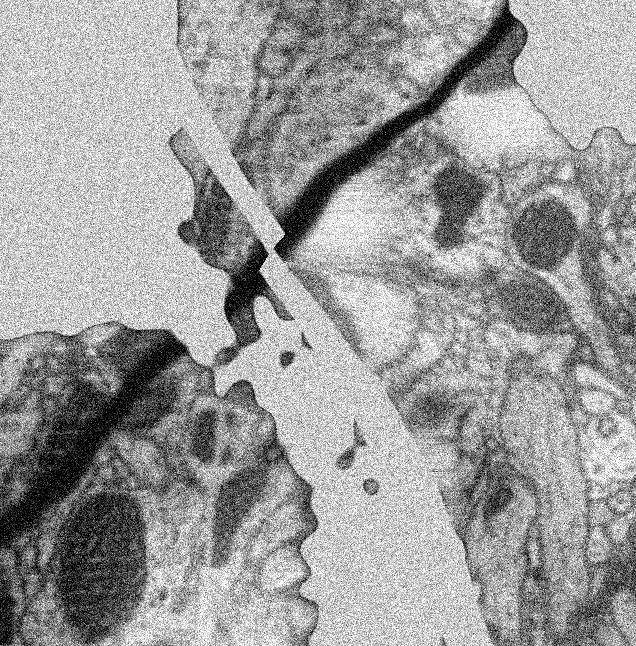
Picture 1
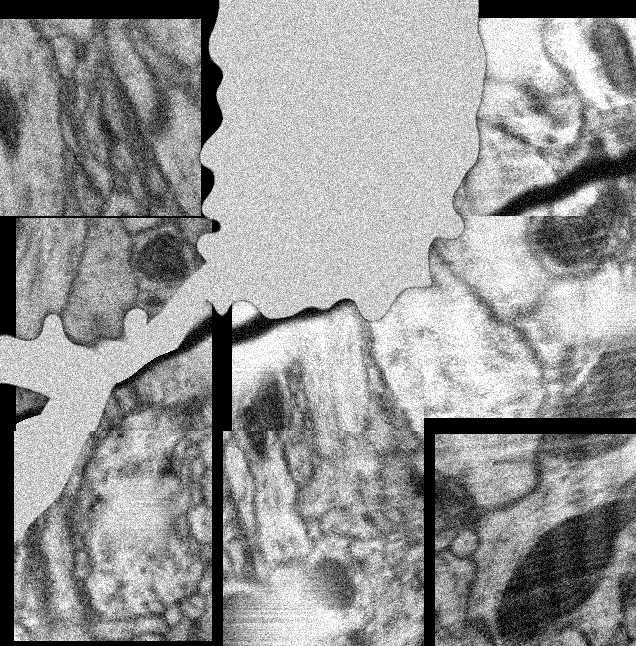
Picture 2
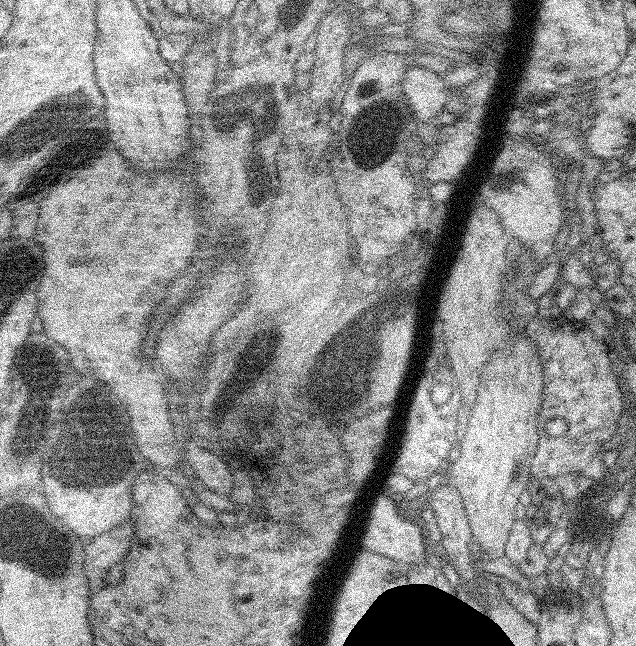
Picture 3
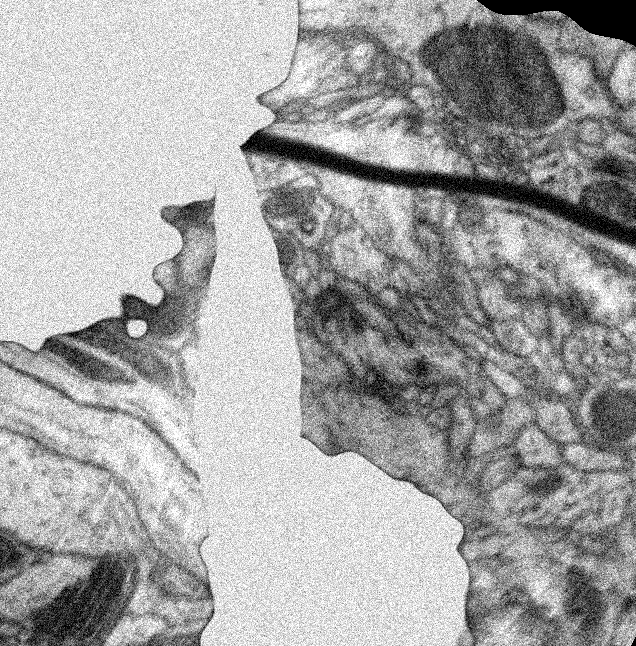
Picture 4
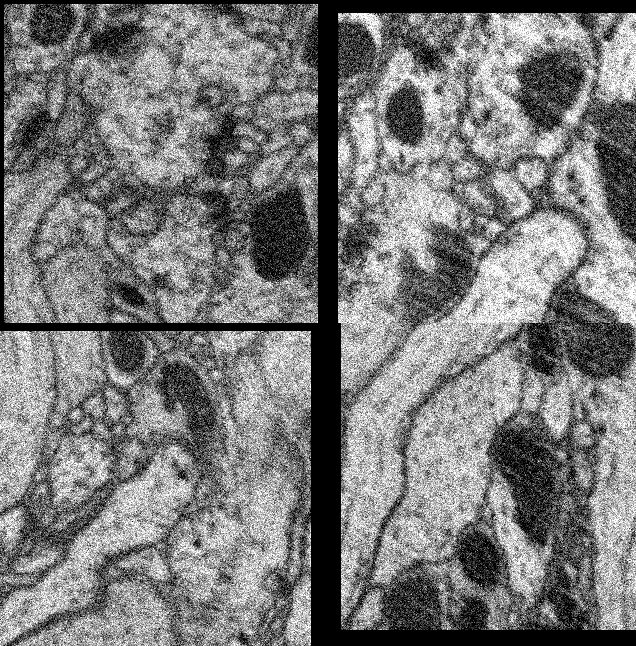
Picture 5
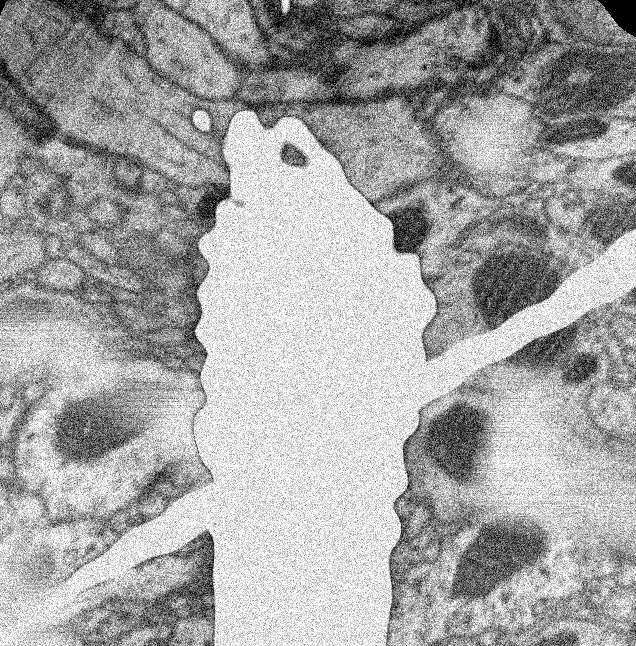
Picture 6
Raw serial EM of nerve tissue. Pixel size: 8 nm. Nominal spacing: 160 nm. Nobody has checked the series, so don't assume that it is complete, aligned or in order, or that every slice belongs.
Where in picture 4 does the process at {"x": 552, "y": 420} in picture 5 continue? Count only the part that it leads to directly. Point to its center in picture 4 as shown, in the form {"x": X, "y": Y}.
{"x": 128, "y": 634}

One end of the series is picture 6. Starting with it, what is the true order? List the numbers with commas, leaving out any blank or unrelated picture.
6, 1, 3, 5, 2, 4

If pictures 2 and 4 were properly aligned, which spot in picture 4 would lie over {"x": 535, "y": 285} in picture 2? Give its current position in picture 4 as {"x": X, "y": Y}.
{"x": 135, "y": 575}

